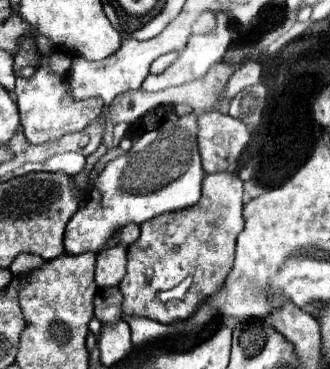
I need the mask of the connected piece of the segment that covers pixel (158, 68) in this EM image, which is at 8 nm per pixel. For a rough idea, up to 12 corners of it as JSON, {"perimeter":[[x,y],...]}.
{"perimeter":[[176,52],[160,56],[152,62],[150,74],[160,74],[176,60]]}

